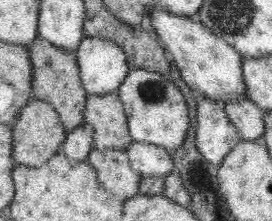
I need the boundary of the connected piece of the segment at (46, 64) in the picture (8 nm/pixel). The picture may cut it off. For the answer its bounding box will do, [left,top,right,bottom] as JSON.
[26,35,88,130]

